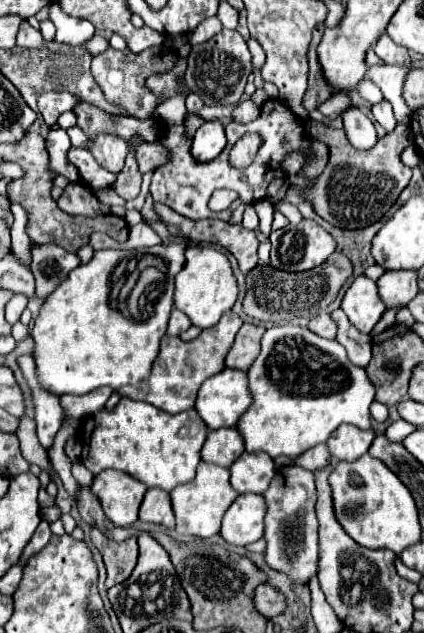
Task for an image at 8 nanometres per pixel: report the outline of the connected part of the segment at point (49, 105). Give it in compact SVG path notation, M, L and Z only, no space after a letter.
M48 91L48 93L42 93L42 97L38 97L38 111L42 113L44 123L52 127L64 111L74 111L74 107L80 101L82 99L76 95L54 95L54 91Z

